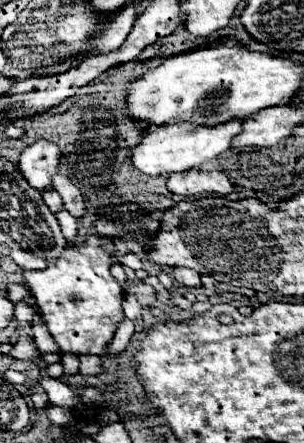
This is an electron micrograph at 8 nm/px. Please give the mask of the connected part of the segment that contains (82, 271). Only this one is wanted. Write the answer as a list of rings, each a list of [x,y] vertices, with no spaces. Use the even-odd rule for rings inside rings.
[[[90,236],[82,246],[66,246],[64,254],[56,262],[48,264],[46,270],[24,274],[32,296],[38,296],[40,316],[44,318],[52,338],[58,344],[66,344],[66,352],[108,356],[108,342],[124,320],[124,292],[110,274],[112,250],[112,240]]]

